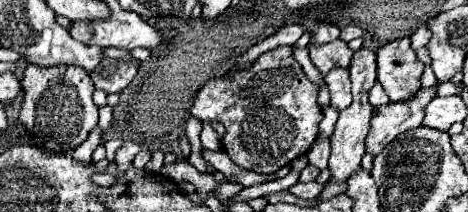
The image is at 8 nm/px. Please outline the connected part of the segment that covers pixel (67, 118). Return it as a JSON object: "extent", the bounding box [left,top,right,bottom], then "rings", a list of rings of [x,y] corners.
{"extent":[18,65,98,155],"rings":[[[28,65],[20,85],[24,95],[18,119],[24,125],[28,137],[32,137],[34,145],[42,151],[64,155],[82,145],[88,139],[90,131],[98,125],[98,107],[92,101],[94,85],[88,71],[82,67],[72,65],[42,69],[38,65]]]}

